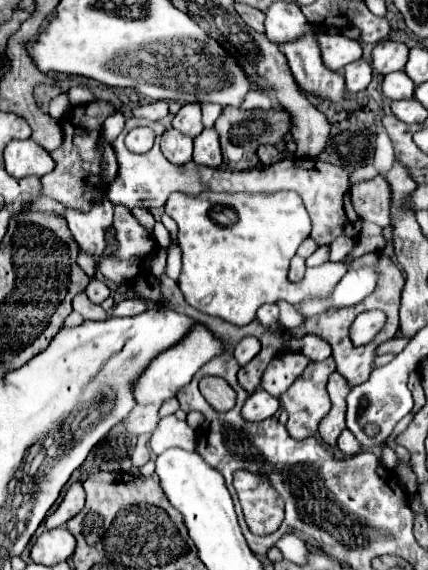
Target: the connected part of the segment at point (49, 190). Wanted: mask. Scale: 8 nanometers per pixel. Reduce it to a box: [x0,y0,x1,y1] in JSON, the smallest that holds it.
[42,101,116,211]

